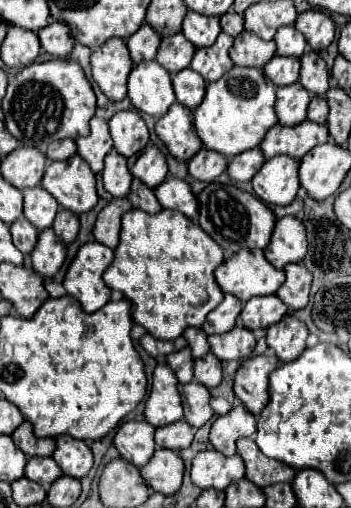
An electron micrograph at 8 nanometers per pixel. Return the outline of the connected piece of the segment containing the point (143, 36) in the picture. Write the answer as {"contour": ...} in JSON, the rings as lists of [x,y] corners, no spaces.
{"contour":[[[146,23],[138,29],[138,35],[132,35],[130,39],[126,39],[130,57],[134,63],[154,59],[156,51],[158,51],[158,43],[160,43],[160,37]]]}

